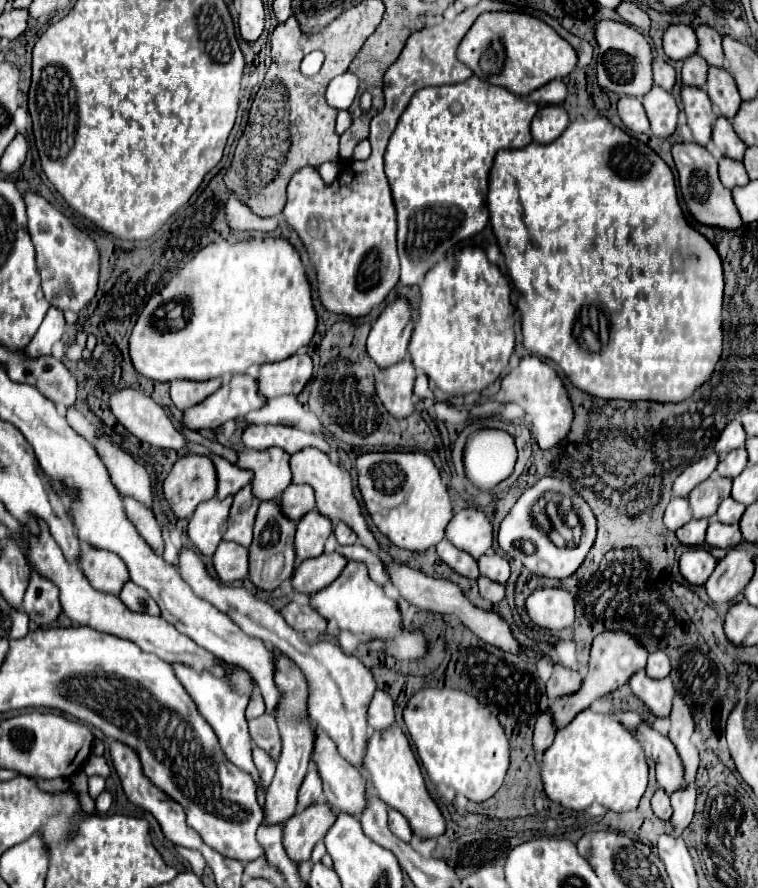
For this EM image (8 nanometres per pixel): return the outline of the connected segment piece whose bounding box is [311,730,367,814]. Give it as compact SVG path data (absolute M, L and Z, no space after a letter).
M315 730L315 742L313 742L313 752L311 752L311 762L315 764L321 782L323 782L323 796L327 800L329 806L339 808L341 812L349 812L349 814L359 814L365 808L365 778L363 774L353 768L339 752L337 752L337 744L333 744L333 740L321 732Z

